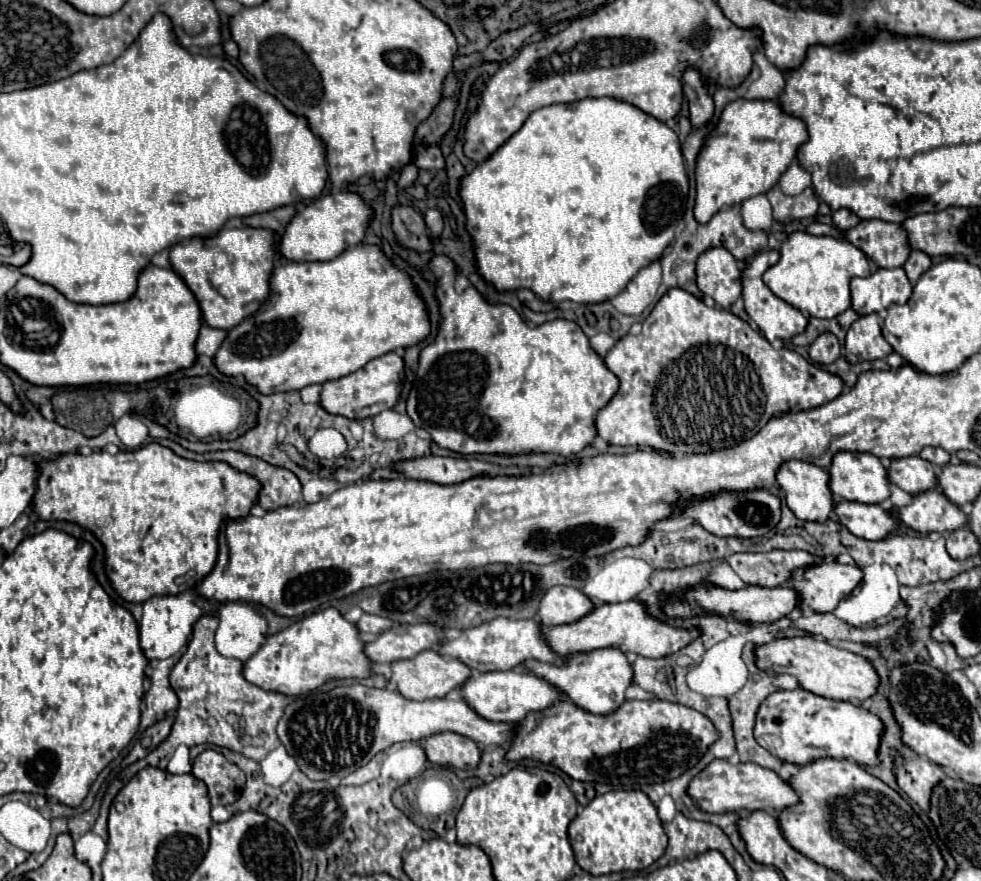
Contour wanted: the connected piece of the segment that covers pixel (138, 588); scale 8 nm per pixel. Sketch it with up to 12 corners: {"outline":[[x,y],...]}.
{"outline":[[148,443],[40,463],[122,599],[194,589],[260,481]]}

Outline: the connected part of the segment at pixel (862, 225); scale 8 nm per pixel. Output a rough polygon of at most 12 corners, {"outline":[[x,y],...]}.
{"outline":[[860,221],[844,239],[878,267],[902,267],[912,251],[906,231]]}

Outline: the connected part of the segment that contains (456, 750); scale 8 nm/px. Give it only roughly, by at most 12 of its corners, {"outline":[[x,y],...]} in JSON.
{"outline":[[458,733],[422,741],[430,763],[474,769],[482,749]]}

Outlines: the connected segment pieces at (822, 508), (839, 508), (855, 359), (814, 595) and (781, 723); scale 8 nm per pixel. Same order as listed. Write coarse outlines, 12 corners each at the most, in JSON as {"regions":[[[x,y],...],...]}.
{"regions":[[[788,461],[778,485],[798,519],[824,523],[834,513],[830,473]],[[840,501],[836,515],[850,533],[880,541],[898,529],[894,511]],[[876,313],[854,321],[846,361],[874,361],[892,353]],[[824,561],[792,573],[800,609],[832,611],[864,573]],[[802,687],[758,709],[756,741],[806,765],[880,765],[884,723]]]}

